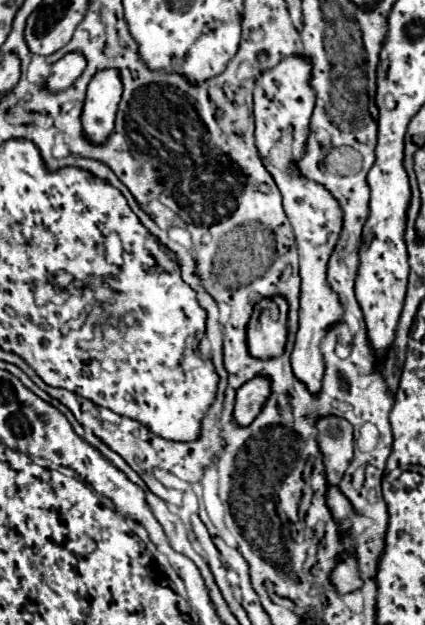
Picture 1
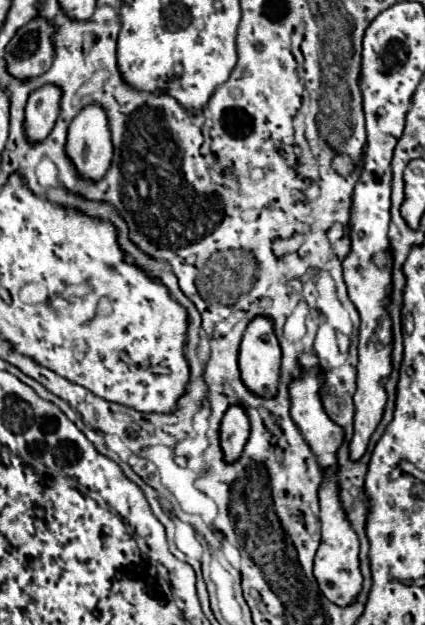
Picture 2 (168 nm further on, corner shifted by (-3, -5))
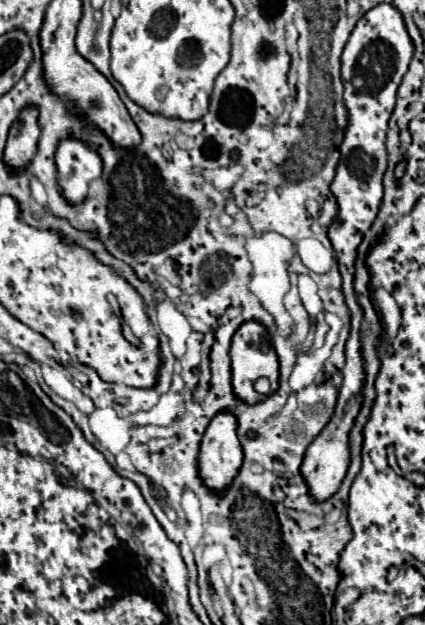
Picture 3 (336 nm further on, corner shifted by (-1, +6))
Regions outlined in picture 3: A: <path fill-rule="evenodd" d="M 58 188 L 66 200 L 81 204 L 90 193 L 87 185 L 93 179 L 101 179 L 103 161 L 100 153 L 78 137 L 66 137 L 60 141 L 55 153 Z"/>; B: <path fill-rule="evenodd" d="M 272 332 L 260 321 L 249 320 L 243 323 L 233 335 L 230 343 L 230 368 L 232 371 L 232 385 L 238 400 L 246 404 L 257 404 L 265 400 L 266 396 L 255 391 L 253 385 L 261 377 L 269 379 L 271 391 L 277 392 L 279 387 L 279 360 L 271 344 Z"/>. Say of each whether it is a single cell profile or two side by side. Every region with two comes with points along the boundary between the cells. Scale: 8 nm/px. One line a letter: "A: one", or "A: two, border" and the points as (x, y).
A: one
B: one

